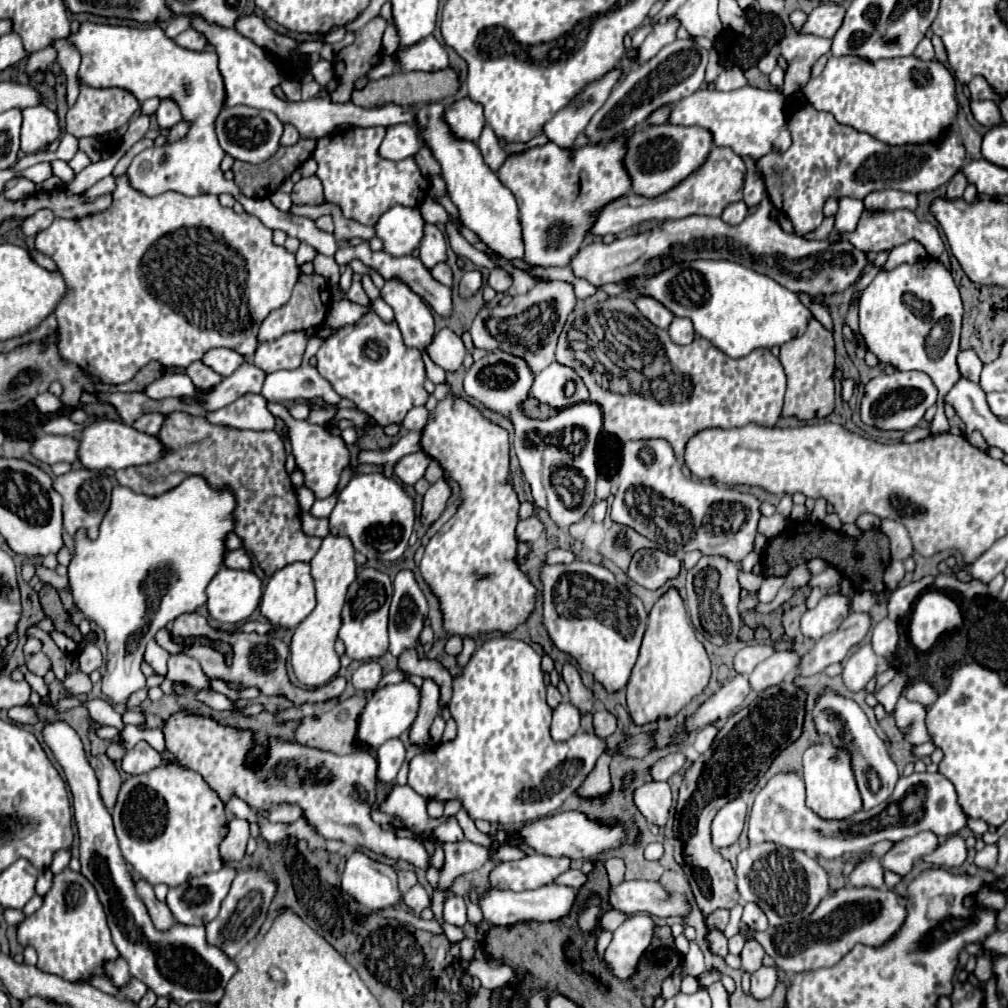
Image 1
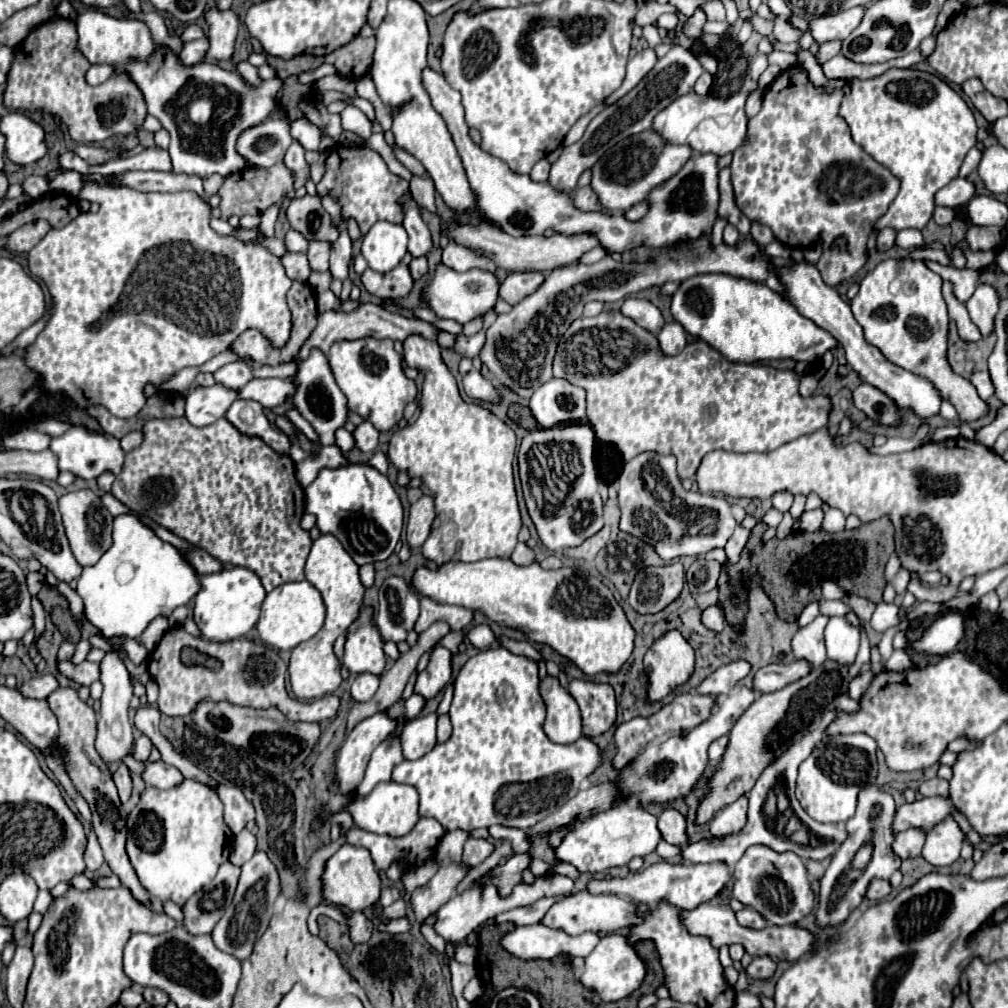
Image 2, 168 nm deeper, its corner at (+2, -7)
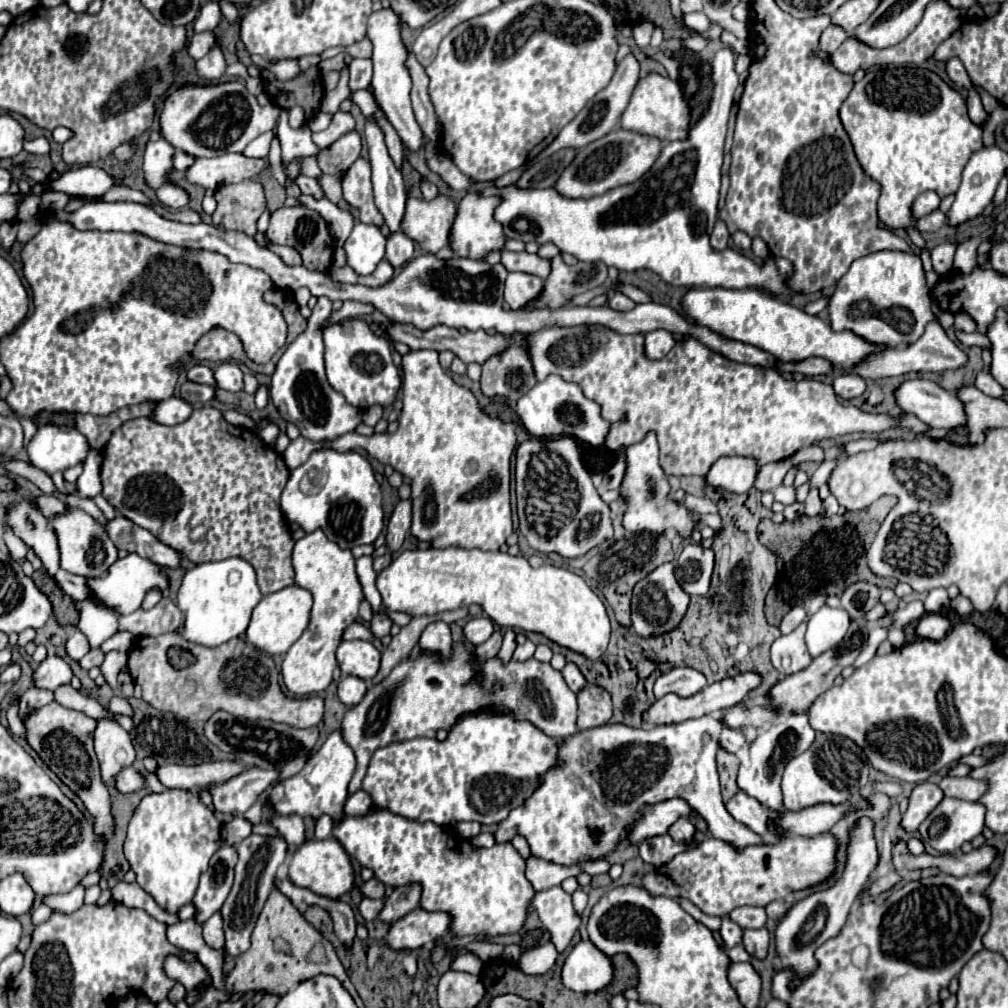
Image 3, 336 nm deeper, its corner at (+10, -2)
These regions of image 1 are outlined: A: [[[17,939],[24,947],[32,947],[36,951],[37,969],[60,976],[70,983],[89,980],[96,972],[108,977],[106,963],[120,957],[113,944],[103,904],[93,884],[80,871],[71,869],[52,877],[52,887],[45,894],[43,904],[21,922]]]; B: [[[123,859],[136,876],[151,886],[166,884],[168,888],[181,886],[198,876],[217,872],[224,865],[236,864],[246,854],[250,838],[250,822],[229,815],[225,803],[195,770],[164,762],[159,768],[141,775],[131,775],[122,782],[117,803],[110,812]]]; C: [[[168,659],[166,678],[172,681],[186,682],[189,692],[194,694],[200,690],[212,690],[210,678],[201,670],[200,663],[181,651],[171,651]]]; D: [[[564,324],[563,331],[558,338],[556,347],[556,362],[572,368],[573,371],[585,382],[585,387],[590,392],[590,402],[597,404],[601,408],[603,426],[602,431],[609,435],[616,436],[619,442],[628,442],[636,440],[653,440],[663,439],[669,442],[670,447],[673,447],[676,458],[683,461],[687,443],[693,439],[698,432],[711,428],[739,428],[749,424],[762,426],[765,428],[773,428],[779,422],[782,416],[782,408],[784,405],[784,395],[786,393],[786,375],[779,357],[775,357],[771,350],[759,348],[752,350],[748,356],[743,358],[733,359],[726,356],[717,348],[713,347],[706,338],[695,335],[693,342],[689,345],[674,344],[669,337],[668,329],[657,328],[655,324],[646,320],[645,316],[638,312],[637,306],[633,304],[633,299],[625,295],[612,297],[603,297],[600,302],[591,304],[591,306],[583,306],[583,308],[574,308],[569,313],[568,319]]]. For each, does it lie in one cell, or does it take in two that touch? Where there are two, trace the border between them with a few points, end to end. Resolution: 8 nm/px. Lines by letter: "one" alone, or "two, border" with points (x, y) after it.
A: one
B: two, border (229, 815), (227, 832), (219, 845), (219, 855), (226, 863)
C: one
D: one

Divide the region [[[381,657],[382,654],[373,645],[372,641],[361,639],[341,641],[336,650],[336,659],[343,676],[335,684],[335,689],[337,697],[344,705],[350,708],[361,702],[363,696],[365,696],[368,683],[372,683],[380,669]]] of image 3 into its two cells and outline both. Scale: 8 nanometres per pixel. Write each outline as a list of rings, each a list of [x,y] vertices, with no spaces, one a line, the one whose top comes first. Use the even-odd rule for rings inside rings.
[[[344,640],[336,650],[338,668],[342,675],[361,678],[365,683],[372,683],[380,669],[382,654],[367,640]]]
[[[344,675],[335,684],[336,694],[339,700],[349,708],[361,702],[367,690],[368,683],[357,676]]]

